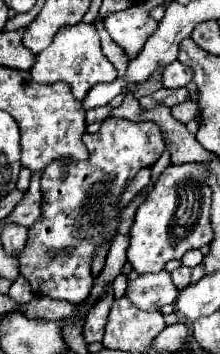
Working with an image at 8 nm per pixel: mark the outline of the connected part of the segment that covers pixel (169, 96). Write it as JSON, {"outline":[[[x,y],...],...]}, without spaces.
{"outline":[[[162,88],[150,96],[144,96],[140,98],[140,106],[142,108],[154,108],[158,104],[164,104],[164,106],[176,106],[176,104],[182,104],[188,100],[188,90],[186,88],[178,88],[178,90],[168,90],[168,88]]]}

